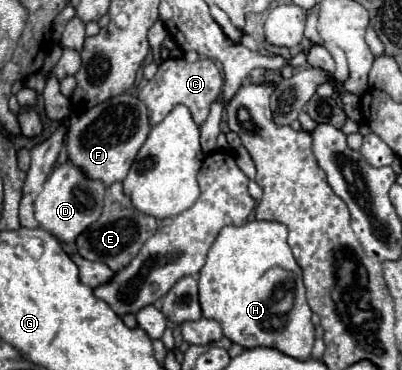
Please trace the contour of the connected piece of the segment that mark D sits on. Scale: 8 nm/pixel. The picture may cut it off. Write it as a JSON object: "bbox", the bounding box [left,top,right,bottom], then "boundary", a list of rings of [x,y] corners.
{"bbox":[34,163,106,241],"boundary":[[[62,163],[52,169],[48,181],[34,200],[36,221],[60,241],[74,241],[88,225],[92,225],[100,217],[104,193],[106,187],[100,179],[90,179],[80,167],[72,163]]]}

